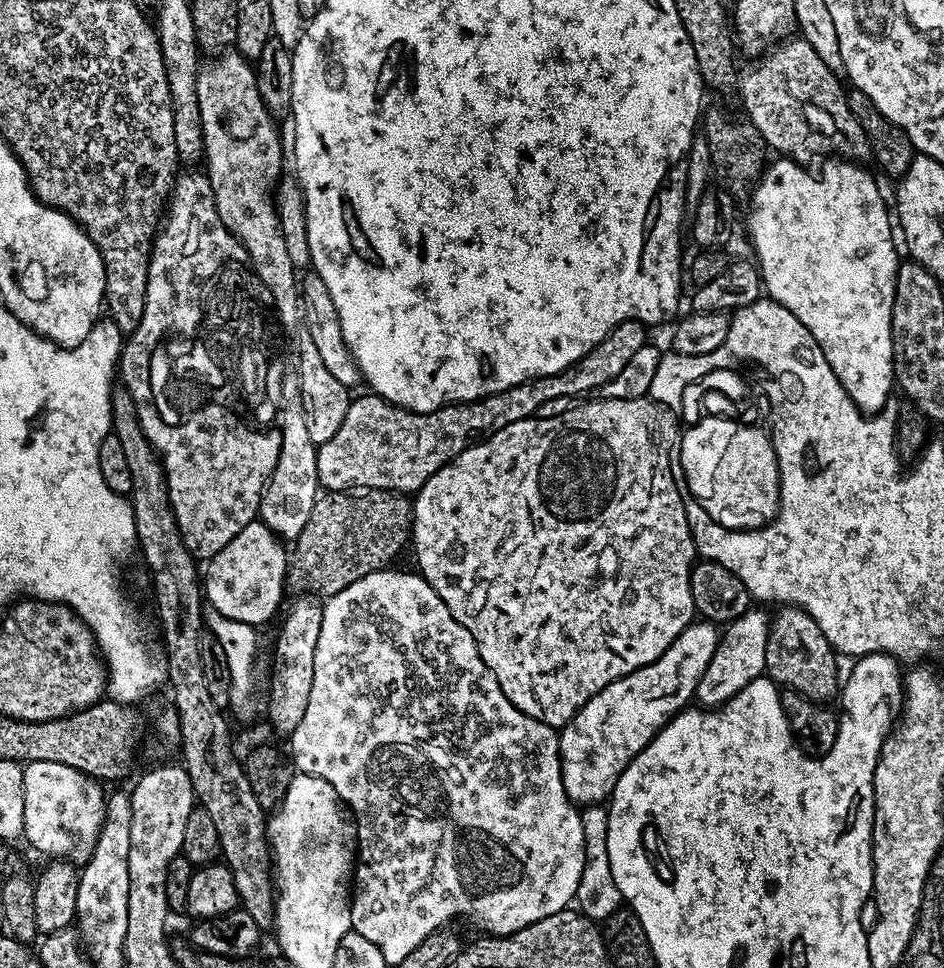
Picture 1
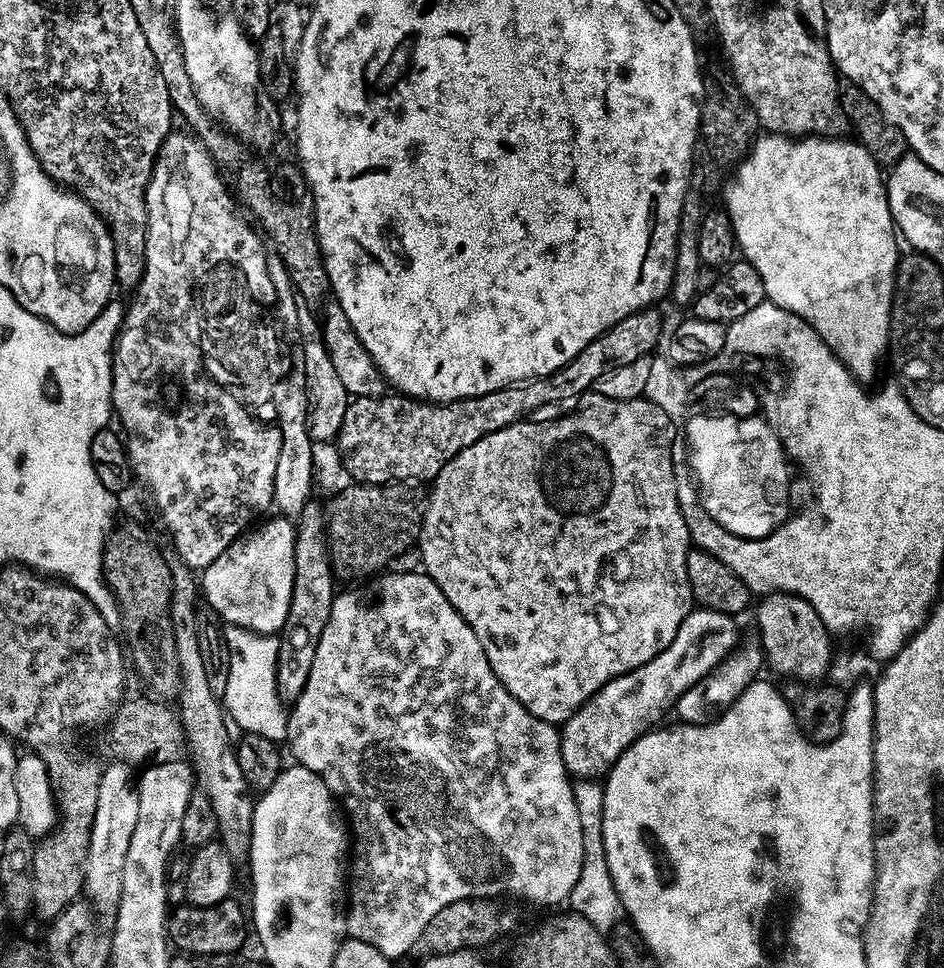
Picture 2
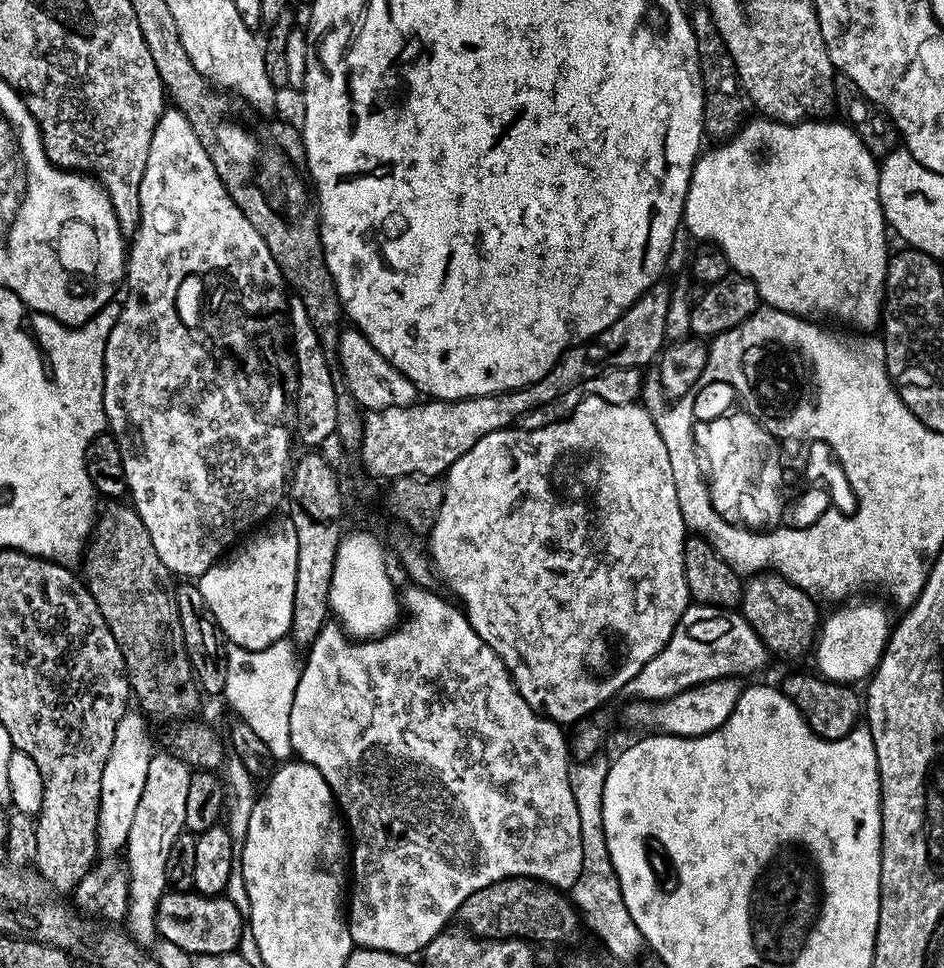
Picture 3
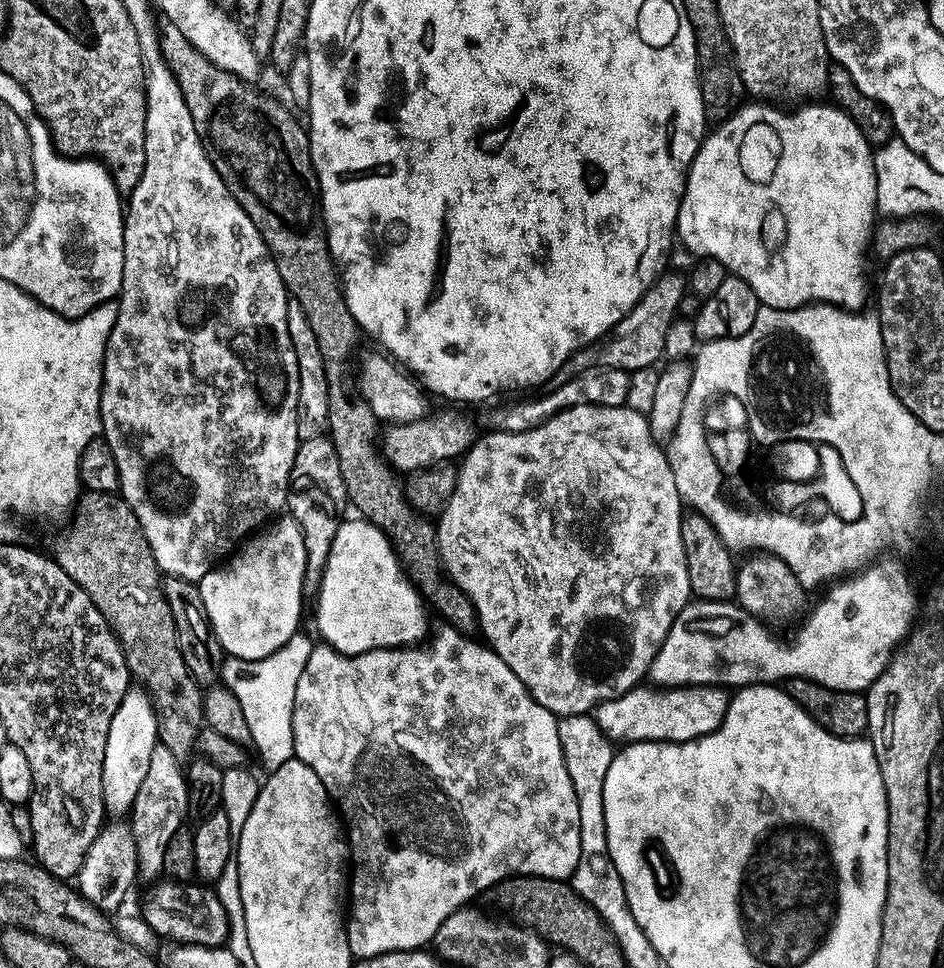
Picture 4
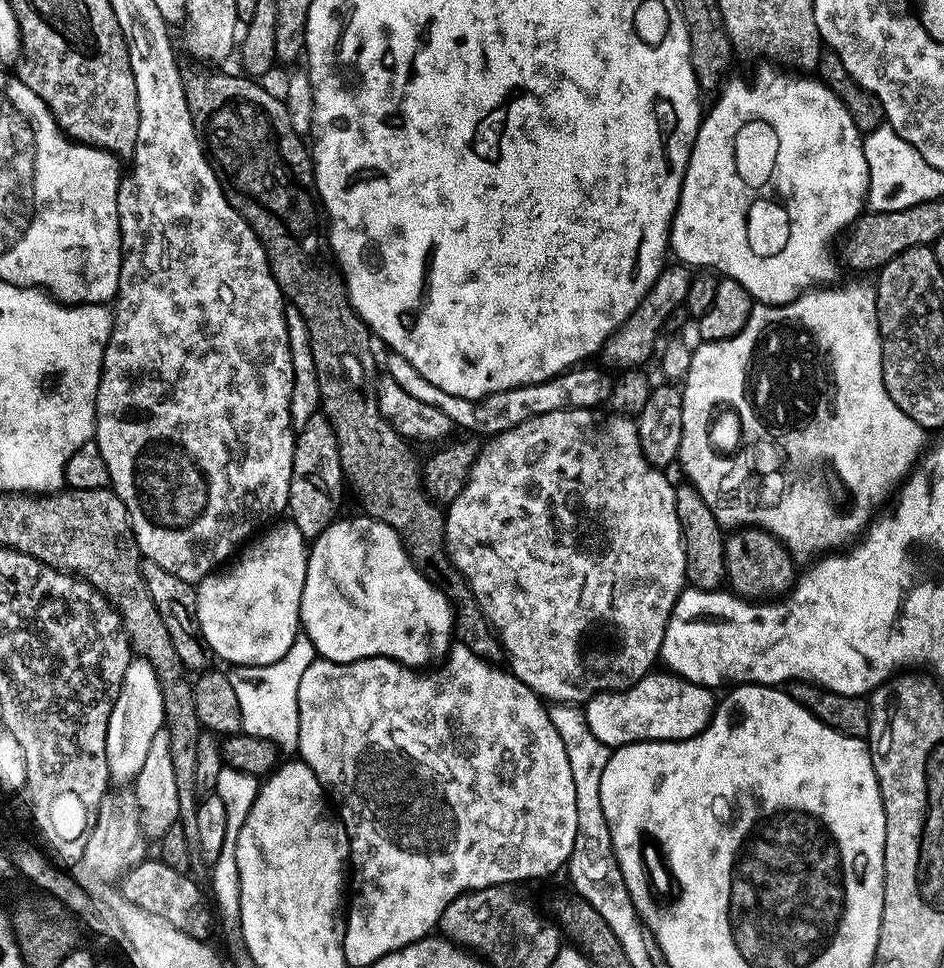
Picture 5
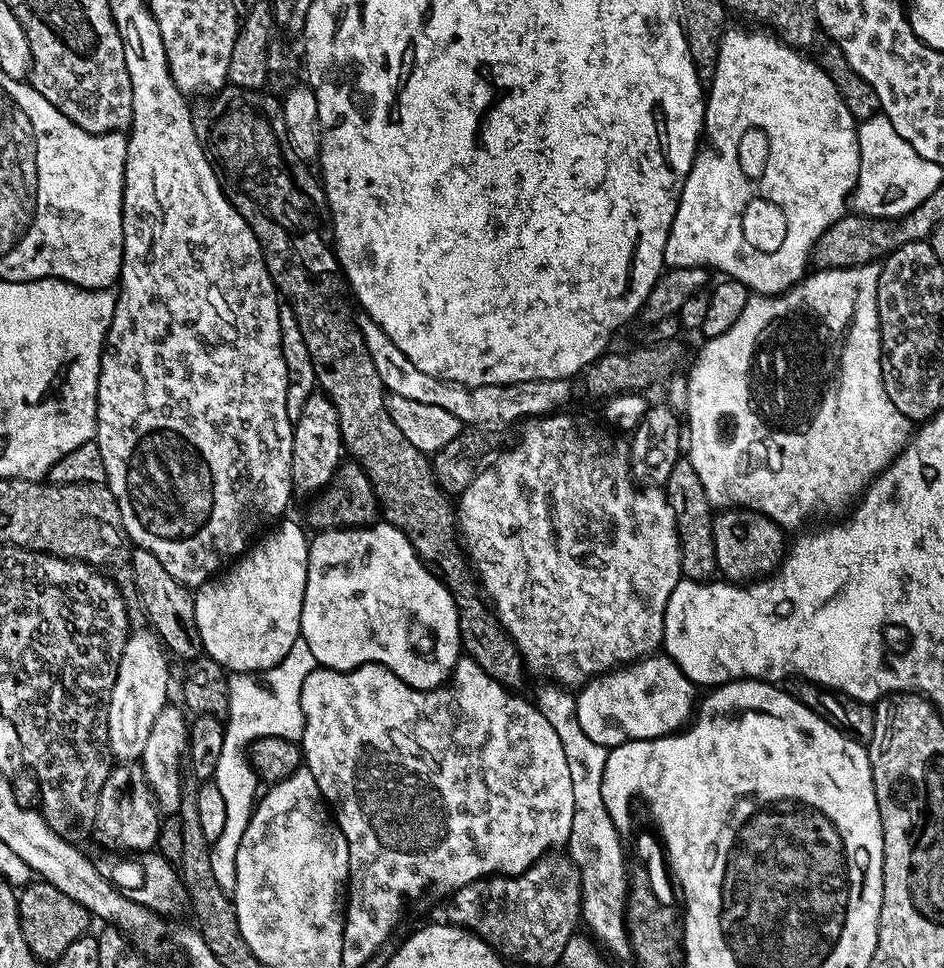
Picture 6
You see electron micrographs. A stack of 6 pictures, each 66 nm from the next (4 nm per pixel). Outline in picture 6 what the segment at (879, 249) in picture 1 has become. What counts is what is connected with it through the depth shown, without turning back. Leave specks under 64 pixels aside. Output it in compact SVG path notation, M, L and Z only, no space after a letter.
M729 27L720 40L716 68L712 71L711 81L707 85L704 102L703 135L706 137L706 146L699 149L696 161L692 164L690 174L684 183L680 205L674 214L672 229L664 247L664 262L673 268L717 268L718 271L725 272L725 277L737 280L753 293L762 292L761 295L767 297L793 286L792 268L798 267L800 260L807 261L818 237L835 220L845 215L846 205L856 189L860 173L860 147L856 137L858 121L850 114L850 110L846 110L846 102L842 102L838 90L834 90L834 82L830 82L826 70L822 70L811 55L805 54L799 48L792 48L779 36L764 30L756 31L760 32L751 32L748 28Z

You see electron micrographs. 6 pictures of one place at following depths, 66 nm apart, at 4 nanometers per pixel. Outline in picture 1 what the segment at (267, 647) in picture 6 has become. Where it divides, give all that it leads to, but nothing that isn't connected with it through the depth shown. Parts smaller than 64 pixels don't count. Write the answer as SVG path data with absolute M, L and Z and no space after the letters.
M257 518L248 523L248 527L238 530L218 554L207 561L206 575L202 588L206 600L218 614L232 616L234 622L246 622L260 626L264 616L280 604L280 576L287 577L290 567L290 556L287 551L280 552L281 537L265 528L264 521Z

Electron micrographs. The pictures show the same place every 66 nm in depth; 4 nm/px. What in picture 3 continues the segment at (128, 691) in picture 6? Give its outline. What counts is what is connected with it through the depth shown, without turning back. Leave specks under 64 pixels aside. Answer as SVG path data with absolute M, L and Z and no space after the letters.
M129 710L118 722L114 730L114 746L106 758L106 766L102 770L102 790L100 791L100 809L98 810L98 826L96 827L96 847L101 853L116 854L128 842L130 825L134 822L134 810L138 810L138 801L142 798L142 790L146 787L146 770L150 770L150 762L154 755L152 740L148 737L148 723L139 711Z

